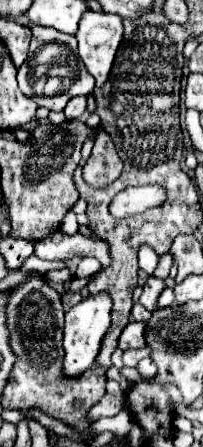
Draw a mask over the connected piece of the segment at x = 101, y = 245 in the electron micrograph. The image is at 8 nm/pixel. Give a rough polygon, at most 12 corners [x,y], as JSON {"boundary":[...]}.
{"boundary":[[61,230],[35,242],[43,260],[95,256],[101,266],[111,262],[109,246],[83,234]]}

